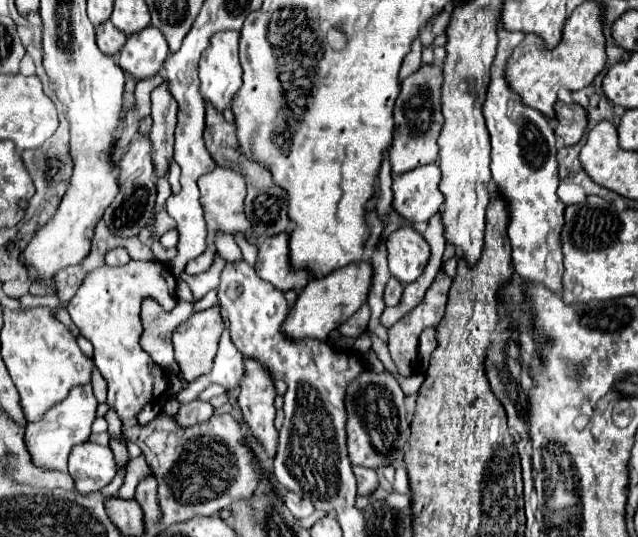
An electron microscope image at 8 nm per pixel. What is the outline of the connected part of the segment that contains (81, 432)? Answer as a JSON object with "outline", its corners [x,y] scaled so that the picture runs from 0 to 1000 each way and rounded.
{"outline":[[[133,713],[130,724],[111,724],[105,743],[86,750],[61,784],[45,788],[39,799],[39,825],[45,844],[52,847],[58,866],[89,873],[89,877],[105,877],[105,847],[114,829],[130,825],[143,810],[143,788],[149,780],[149,762],[152,762],[152,743],[146,739],[143,713]]]}

